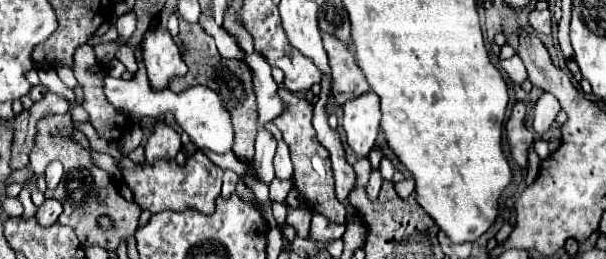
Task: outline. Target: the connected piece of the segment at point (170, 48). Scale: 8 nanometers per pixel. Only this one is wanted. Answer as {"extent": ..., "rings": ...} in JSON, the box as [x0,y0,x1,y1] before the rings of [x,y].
{"extent":[142,26,186,90],"rings":[[[162,26],[148,28],[142,40],[144,64],[148,70],[148,80],[154,90],[164,90],[174,76],[186,74],[186,64],[180,58],[180,50],[174,44],[168,30]]]}

